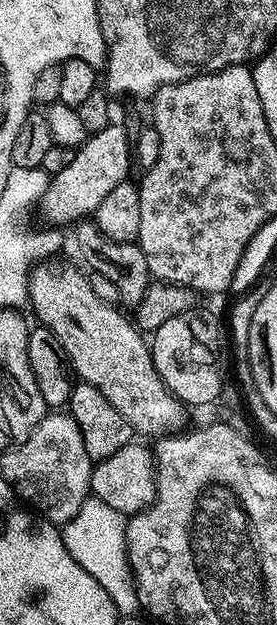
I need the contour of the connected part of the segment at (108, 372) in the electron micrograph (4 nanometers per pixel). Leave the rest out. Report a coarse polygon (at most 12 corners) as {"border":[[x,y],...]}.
{"border":[[34,269],[29,302],[72,373],[153,440],[187,407],[146,335],[77,270]]}

